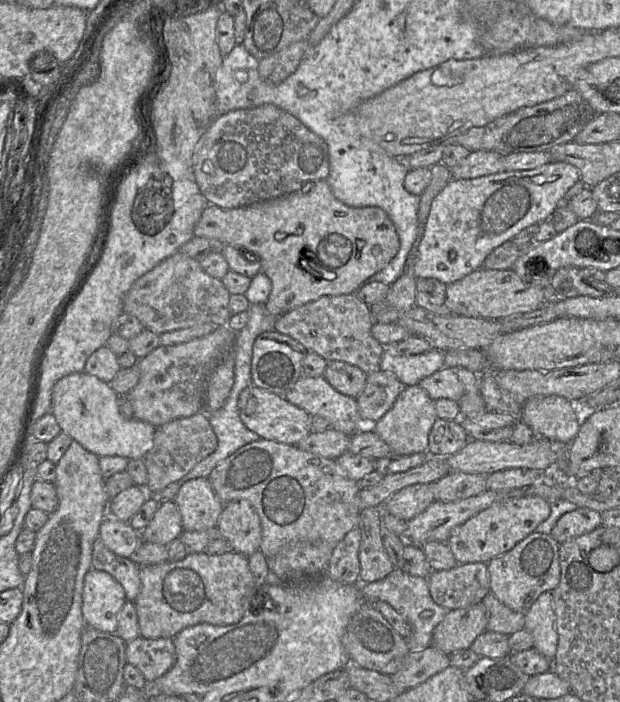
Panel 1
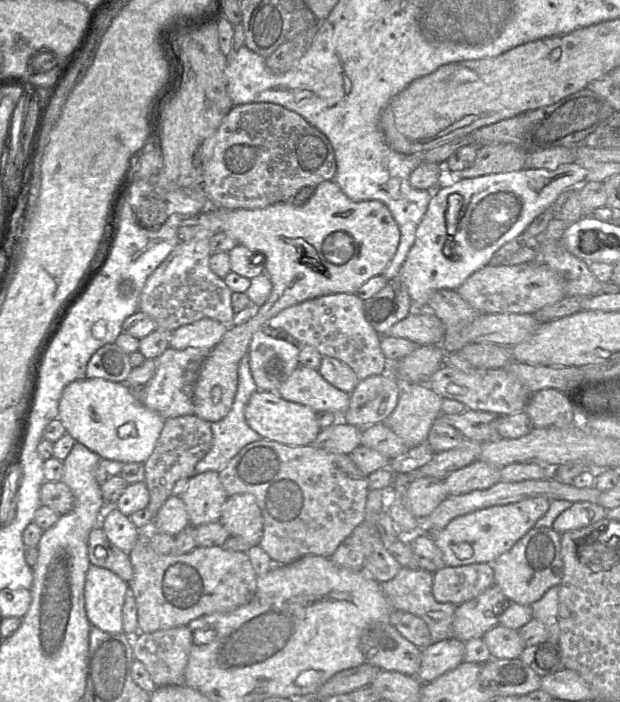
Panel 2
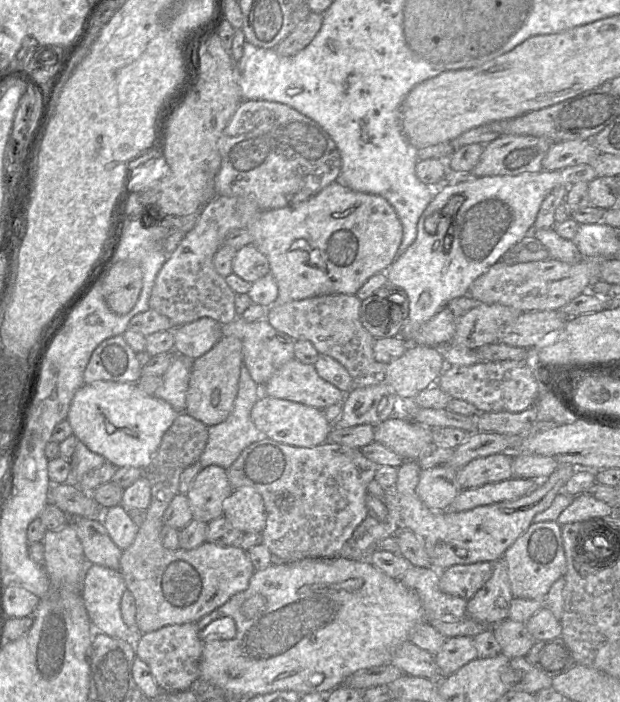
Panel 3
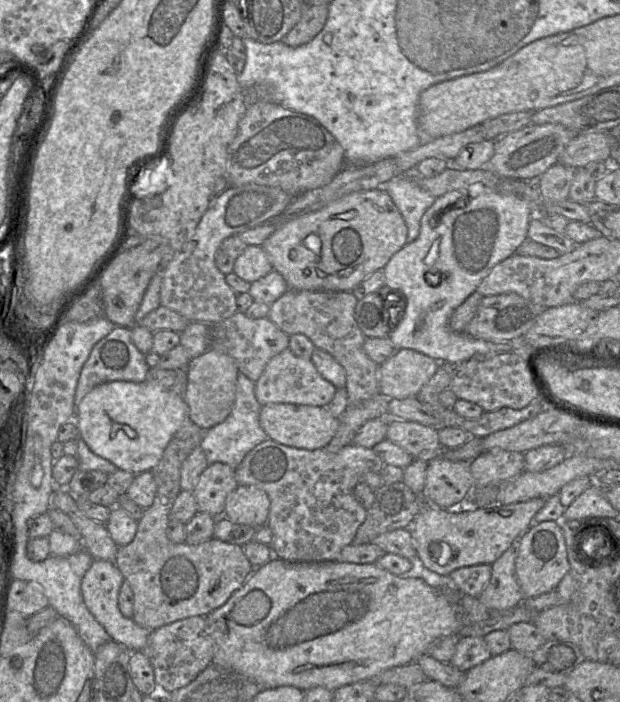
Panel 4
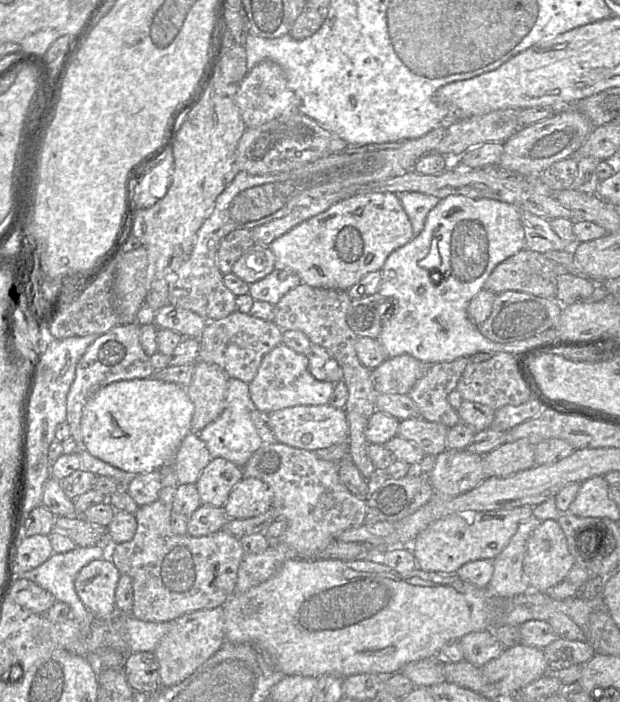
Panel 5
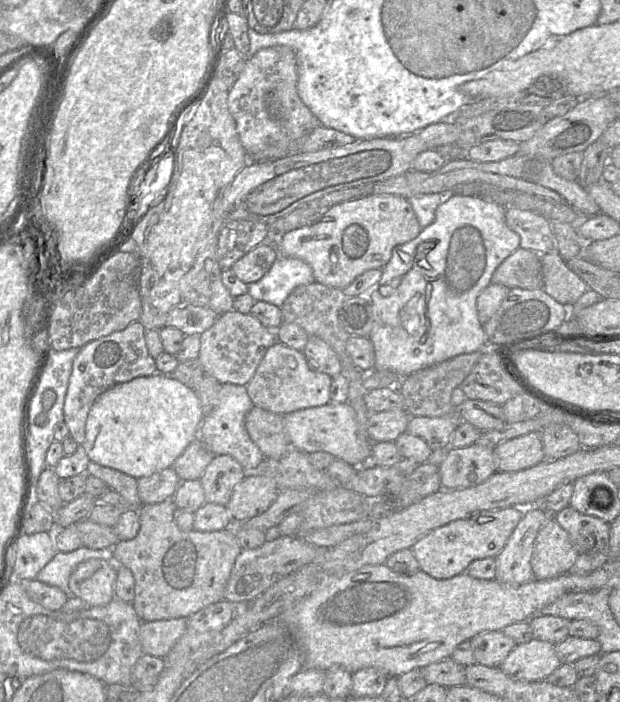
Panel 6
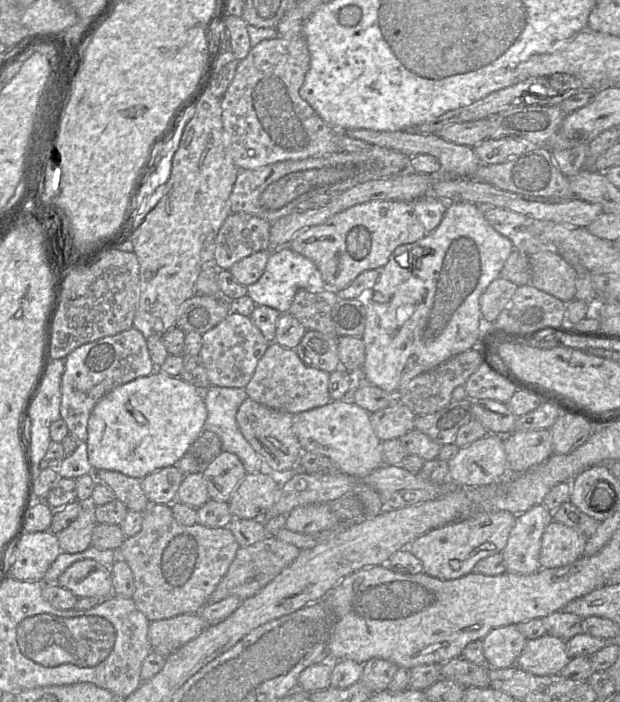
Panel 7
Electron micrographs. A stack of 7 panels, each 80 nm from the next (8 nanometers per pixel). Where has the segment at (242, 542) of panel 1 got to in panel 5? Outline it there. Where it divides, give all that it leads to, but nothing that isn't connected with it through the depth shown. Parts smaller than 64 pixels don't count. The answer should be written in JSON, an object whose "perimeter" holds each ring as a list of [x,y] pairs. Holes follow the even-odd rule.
{"perimeter":[[[244,477],[232,489],[223,508],[228,519],[254,518],[271,508],[273,496],[265,482]]]}

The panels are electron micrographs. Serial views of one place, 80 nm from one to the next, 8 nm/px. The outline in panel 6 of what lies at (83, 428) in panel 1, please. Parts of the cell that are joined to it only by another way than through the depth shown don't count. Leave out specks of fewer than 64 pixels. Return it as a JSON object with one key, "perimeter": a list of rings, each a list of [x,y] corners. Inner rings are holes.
{"perimeter":[[[157,372],[103,392],[88,413],[82,446],[90,461],[138,480],[172,467],[192,440],[199,437],[203,418],[195,390],[171,375]]]}

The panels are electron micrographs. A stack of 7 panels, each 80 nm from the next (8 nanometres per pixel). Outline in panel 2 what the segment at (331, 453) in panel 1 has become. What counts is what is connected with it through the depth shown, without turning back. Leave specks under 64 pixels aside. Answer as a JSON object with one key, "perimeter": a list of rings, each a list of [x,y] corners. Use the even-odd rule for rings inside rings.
{"perimeter":[[[339,419],[336,423],[320,430],[315,441],[310,444],[320,449],[349,455],[361,444],[362,428],[350,425]]]}

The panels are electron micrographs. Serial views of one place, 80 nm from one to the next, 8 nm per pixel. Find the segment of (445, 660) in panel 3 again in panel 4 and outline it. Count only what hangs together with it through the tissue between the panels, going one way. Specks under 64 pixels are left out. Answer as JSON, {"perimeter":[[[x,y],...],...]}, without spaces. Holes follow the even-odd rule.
{"perimeter":[[[458,637],[455,654],[449,663],[457,669],[466,672],[467,670],[483,663],[491,658],[483,637]]]}

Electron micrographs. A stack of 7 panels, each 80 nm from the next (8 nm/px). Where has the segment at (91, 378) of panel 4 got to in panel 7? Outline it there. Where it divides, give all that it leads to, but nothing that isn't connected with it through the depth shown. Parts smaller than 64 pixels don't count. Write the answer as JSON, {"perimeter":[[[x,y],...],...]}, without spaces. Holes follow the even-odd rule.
{"perimeter":[[[134,327],[74,349],[65,358],[61,381],[60,413],[69,432],[79,441],[86,442],[88,419],[97,402],[115,387],[138,377],[148,376],[155,370],[146,338]]]}

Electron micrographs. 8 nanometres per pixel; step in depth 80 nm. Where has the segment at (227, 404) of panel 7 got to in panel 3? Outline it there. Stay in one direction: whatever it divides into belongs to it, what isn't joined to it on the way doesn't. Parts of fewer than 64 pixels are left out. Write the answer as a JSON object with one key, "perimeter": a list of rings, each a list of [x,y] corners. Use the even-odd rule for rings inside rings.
{"perimeter":[[[242,365],[233,410],[223,422],[208,427],[208,441],[199,458],[202,468],[216,465],[226,470],[249,445],[267,438],[264,437],[264,433],[255,426],[251,419],[251,409],[260,395],[261,387],[252,379],[247,367]]]}

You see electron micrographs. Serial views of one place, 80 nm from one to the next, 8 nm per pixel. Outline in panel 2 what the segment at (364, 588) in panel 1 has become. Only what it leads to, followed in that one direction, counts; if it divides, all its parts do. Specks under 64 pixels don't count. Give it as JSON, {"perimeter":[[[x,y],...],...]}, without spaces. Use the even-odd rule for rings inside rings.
{"perimeter":[[[402,568],[397,575],[381,584],[382,591],[393,610],[400,610],[420,617],[427,624],[432,644],[453,637],[452,623],[457,605],[440,603],[432,594],[433,573],[424,569]]]}

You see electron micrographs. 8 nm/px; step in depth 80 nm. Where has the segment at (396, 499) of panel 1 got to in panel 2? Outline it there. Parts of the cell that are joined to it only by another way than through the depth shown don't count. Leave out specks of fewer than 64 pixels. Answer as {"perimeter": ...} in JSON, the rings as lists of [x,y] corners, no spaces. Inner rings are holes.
{"perimeter":[[[418,477],[409,483],[406,493],[406,506],[416,518],[430,515],[449,495],[444,479]]]}

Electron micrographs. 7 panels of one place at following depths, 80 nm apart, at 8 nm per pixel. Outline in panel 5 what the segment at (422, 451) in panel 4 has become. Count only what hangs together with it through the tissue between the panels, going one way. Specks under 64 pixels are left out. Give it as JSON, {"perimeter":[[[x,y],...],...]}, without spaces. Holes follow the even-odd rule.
{"perimeter":[[[415,417],[400,420],[397,435],[417,444],[426,455],[438,456],[447,449],[448,430],[444,424]]]}

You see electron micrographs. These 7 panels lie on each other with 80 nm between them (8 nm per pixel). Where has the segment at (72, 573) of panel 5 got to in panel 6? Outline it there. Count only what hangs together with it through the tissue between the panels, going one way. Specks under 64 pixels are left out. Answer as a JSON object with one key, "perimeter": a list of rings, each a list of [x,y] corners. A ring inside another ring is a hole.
{"perimeter":[[[85,546],[64,553],[57,552],[52,560],[38,573],[36,580],[60,588],[69,596],[69,578],[74,569],[89,559],[104,559],[113,562],[113,552],[110,548],[91,549]]]}

